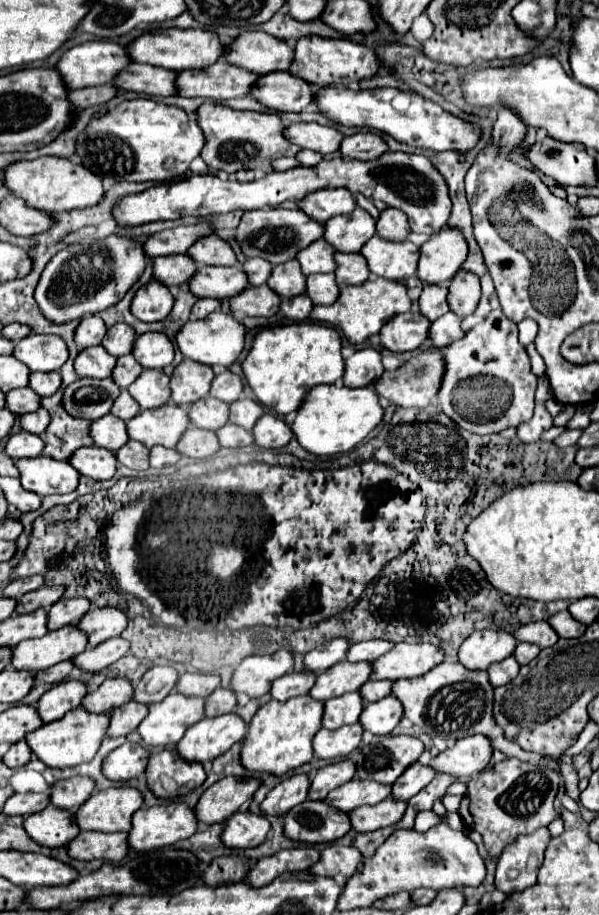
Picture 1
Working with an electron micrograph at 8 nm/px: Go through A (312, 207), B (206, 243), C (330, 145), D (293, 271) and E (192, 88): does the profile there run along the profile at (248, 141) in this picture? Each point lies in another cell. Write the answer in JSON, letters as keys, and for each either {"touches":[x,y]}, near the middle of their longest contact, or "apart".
{"A":"apart","B":"apart","C":{"touches":[289,140]},"D":"apart","E":{"touches":[215,101]}}

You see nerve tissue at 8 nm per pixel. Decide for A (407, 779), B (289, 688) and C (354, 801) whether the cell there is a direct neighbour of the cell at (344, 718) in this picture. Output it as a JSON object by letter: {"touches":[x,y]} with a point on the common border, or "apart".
{"A":"apart","B":"apart","C":"apart"}

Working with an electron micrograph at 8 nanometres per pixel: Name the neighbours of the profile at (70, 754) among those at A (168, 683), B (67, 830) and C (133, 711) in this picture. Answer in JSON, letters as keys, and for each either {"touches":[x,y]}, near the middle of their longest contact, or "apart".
{"A":"apart","B":"apart","C":{"touches":[108,724]}}

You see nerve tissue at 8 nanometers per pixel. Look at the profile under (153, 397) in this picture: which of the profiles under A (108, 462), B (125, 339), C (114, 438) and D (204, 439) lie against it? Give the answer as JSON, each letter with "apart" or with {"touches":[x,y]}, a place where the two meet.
{"A":"apart","B":"apart","C":"apart","D":"apart"}

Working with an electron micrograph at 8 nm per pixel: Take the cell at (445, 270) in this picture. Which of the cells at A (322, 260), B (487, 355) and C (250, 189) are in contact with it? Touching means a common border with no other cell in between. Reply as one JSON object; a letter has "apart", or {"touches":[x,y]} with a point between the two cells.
{"A":"apart","B":"apart","C":{"touches":[439,231]}}

